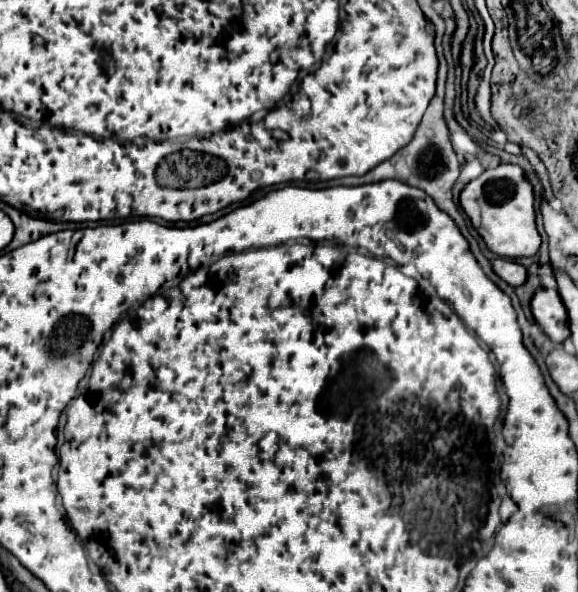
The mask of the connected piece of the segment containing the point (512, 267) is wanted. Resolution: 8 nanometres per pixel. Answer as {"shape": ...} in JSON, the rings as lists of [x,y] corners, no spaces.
{"shape":[[[494,259],[492,267],[496,271],[498,277],[502,277],[508,285],[512,287],[520,287],[526,283],[528,279],[528,271],[524,265],[516,263],[516,261],[506,261],[506,259]]]}

